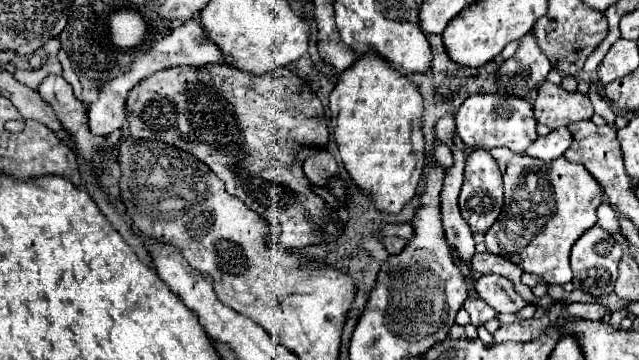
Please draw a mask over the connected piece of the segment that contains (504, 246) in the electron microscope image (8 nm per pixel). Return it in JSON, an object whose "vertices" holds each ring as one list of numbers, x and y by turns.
{"vertices":[[494,148,490,150,494,160,500,166,502,180,504,180,504,206,496,220,496,224,490,226,486,232,486,248,492,254,498,254,516,266,520,266,524,272,536,274,542,278,544,284,560,284,572,282,572,268,570,268,570,248,574,242,596,224,596,208,602,202,602,188,596,184,594,176,582,166,572,164,564,158,554,160,552,164,540,164,540,160,532,160,520,154,510,152,508,148]]}

